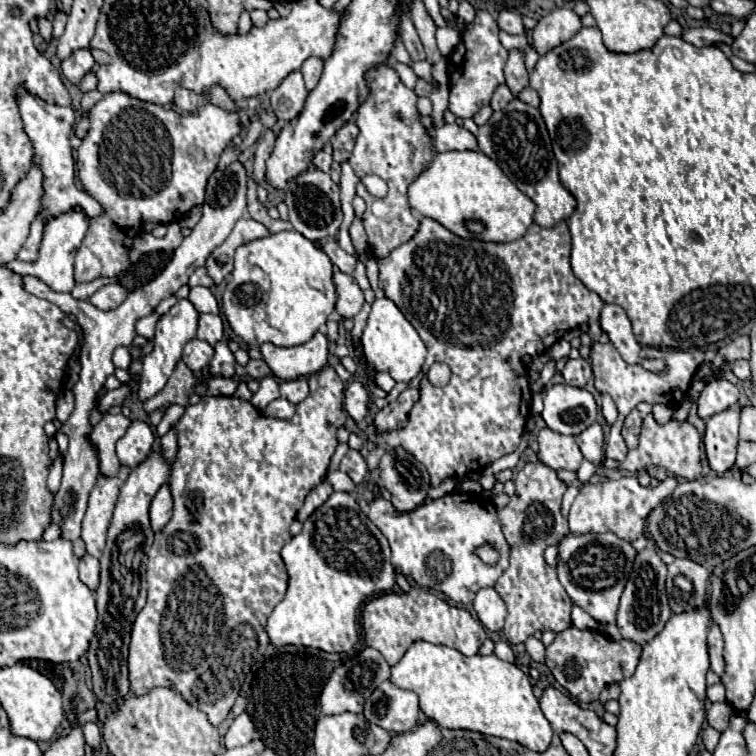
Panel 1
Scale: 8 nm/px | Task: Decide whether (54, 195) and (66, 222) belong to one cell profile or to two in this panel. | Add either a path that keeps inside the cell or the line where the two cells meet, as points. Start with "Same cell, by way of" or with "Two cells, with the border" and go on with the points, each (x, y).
Two cells, with the border (19, 261), (34, 263), (38, 259), (44, 220), (47, 217), (60, 215), (71, 207), (78, 206), (83, 208), (90, 218)

